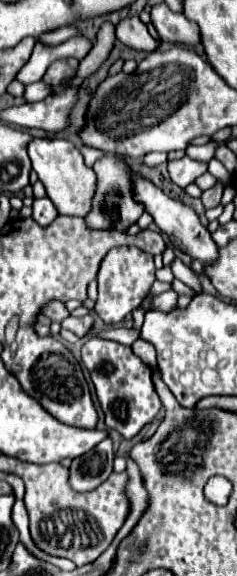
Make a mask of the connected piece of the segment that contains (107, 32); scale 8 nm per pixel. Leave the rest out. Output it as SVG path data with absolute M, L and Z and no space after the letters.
M105 22L97 34L95 45L86 57L79 62L76 74L78 79L87 78L102 65L109 56L115 40L115 27L111 23Z

